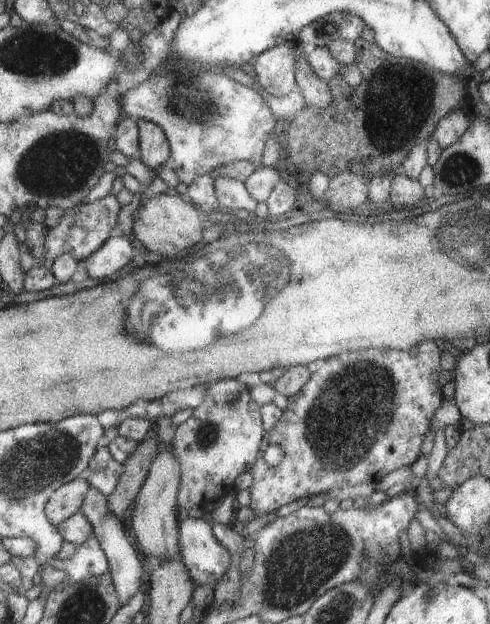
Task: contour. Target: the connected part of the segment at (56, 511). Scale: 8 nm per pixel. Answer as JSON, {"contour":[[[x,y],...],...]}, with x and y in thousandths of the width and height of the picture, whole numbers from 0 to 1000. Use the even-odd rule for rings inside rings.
{"contour":[[[161,763],[145,776],[133,776],[120,788],[112,788],[112,795],[104,795],[104,804],[96,808],[96,830],[112,843],[124,843],[133,833],[169,817],[182,788],[186,776],[169,763]]]}

